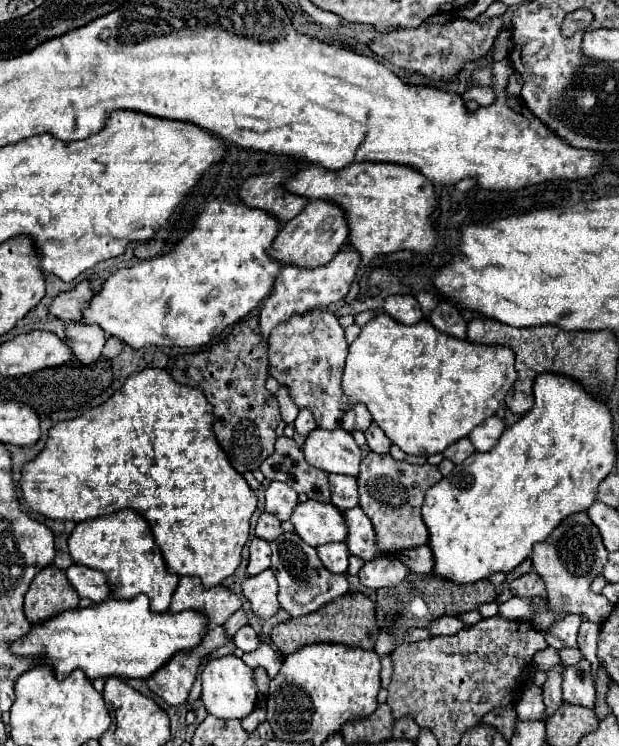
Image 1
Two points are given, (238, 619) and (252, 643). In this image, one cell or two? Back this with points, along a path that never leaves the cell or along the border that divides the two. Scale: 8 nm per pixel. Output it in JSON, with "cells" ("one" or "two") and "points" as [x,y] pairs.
{"cells":"two","points":[[233,642],[234,636],[237,634],[237,631],[239,631],[241,627],[245,627],[245,625],[249,624]]}

